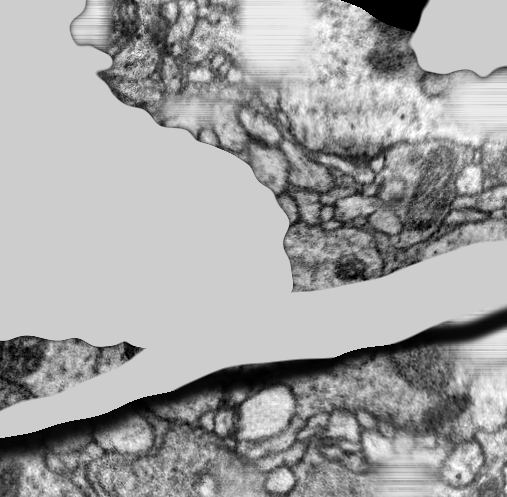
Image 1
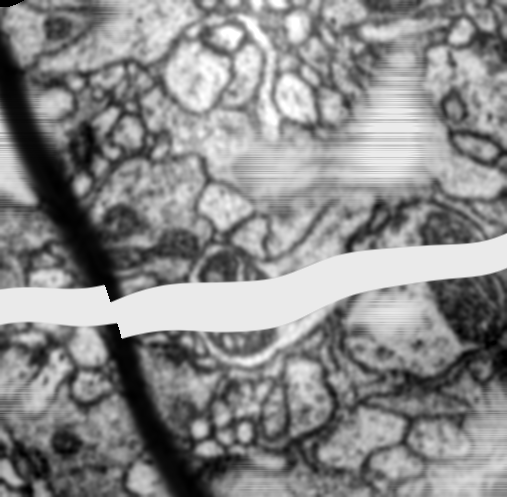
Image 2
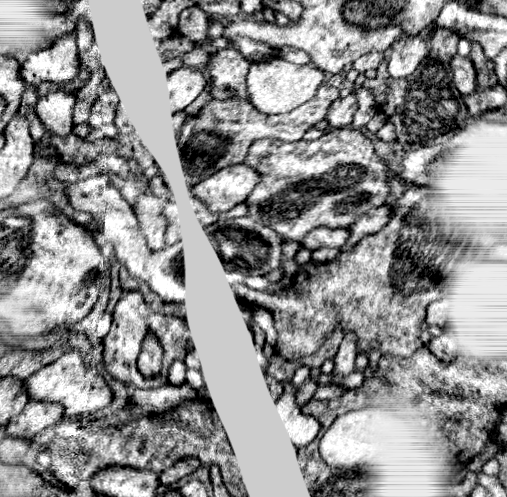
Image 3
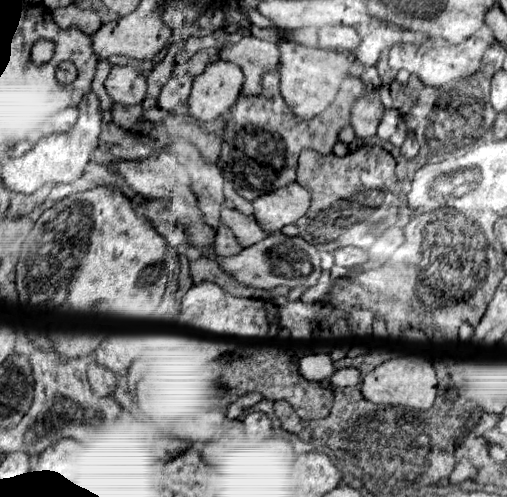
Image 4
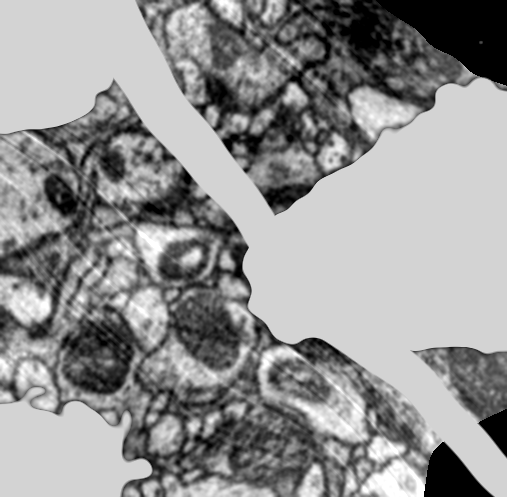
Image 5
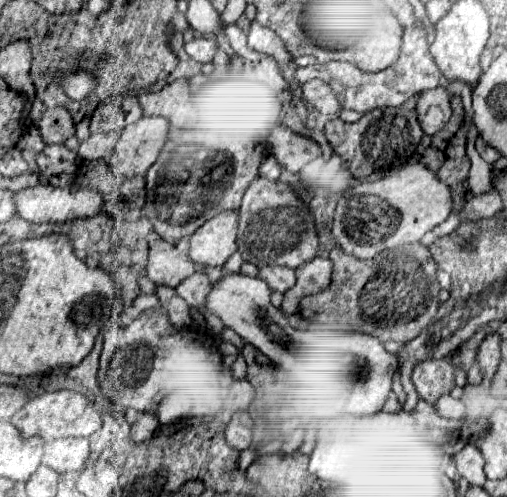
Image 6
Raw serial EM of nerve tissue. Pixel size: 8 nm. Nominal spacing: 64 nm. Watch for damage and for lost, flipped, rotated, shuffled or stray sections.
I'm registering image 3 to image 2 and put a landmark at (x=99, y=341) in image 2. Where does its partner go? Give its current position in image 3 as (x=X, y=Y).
(x=439, y=302)

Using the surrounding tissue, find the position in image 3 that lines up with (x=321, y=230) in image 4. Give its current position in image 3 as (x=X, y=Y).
(x=274, y=210)

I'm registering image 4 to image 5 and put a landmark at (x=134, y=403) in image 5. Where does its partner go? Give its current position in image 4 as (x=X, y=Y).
(x=313, y=138)

